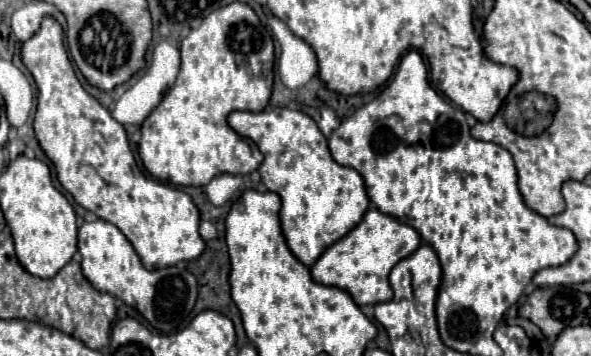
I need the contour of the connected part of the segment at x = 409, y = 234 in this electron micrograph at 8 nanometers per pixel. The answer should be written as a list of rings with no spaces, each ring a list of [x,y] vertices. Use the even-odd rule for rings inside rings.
[[[369,210],[347,236],[331,244],[319,256],[319,260],[311,266],[311,278],[319,284],[343,288],[345,292],[351,294],[351,298],[359,306],[389,302],[393,296],[387,280],[391,268],[405,256],[413,254],[419,248],[419,244],[421,244],[421,236],[411,226],[379,210]]]

